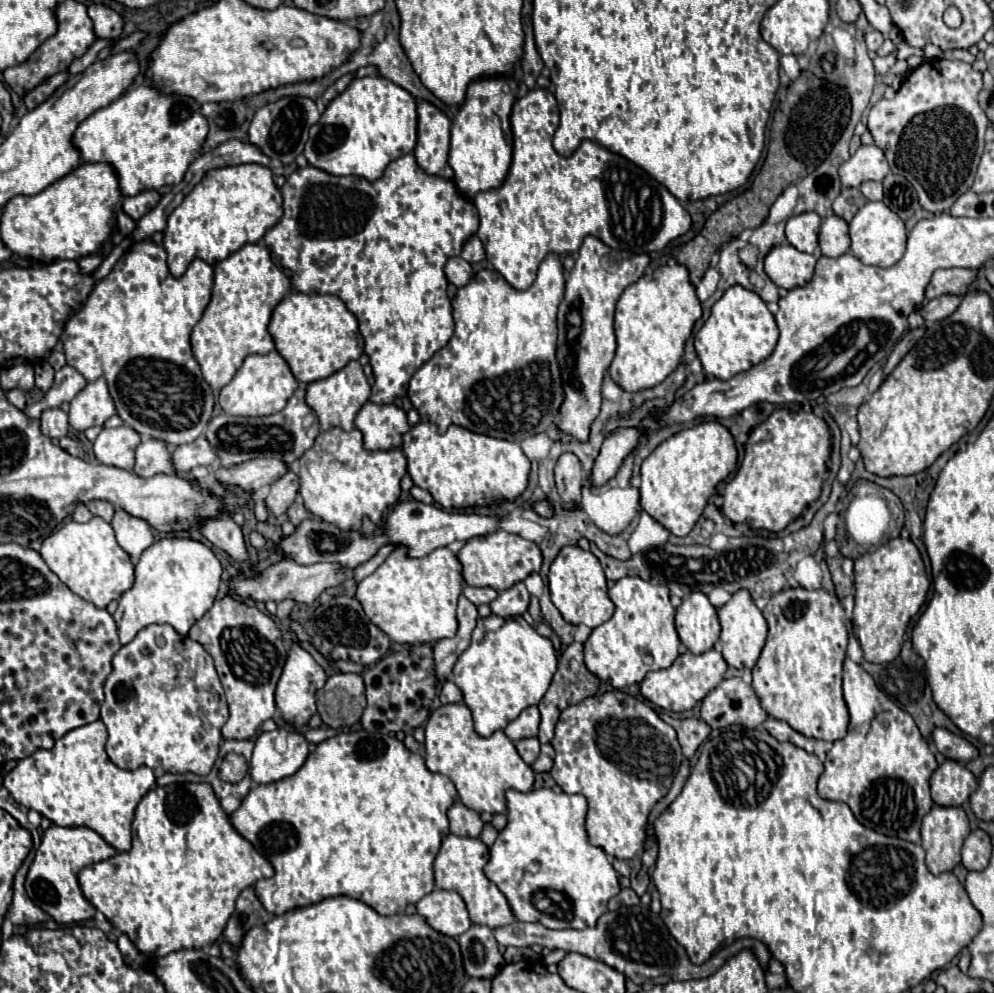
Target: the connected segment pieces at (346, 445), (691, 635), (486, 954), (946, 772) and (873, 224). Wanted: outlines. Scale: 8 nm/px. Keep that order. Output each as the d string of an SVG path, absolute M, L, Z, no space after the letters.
M333 427L319 433L313 449L299 459L299 493L305 501L305 507L313 515L349 531L359 529L363 517L381 523L385 511L399 501L399 481L405 473L407 463L401 449L367 451L363 447L363 435L359 429L341 431L339 427Z
M701 591L691 593L677 607L675 619L679 639L691 653L705 653L713 649L715 641L719 639L721 625L717 619L717 611L709 603L707 595L703 595Z
M471 925L471 929L459 937L459 945L469 977L495 977L497 971L505 967L493 931L485 925Z
M945 759L931 773L929 785L931 785L933 801L943 807L963 805L969 799L969 795L977 789L975 775L967 767L951 759Z
M883 201L865 203L849 223L849 233L851 233L851 253L865 265L891 267L905 253L905 241L907 241L905 223L897 213L889 211L889 207L885 207Z

